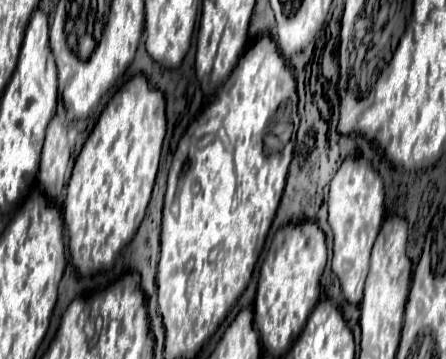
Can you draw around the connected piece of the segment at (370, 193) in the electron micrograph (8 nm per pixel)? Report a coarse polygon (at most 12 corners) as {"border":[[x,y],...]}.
{"border":[[347,157],[329,183],[333,273],[359,305],[383,179]]}

